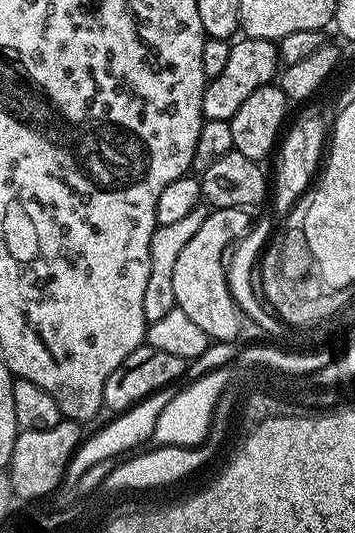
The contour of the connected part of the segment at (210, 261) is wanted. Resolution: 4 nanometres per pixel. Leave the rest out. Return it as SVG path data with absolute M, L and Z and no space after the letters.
M244 208L212 209L205 224L201 224L193 240L189 240L181 256L177 256L177 264L173 268L175 305L189 316L189 320L193 320L193 324L197 324L202 334L217 342L235 342L238 339L241 313L230 294L225 259L233 244L246 237L253 225L253 218L247 214L250 213Z

